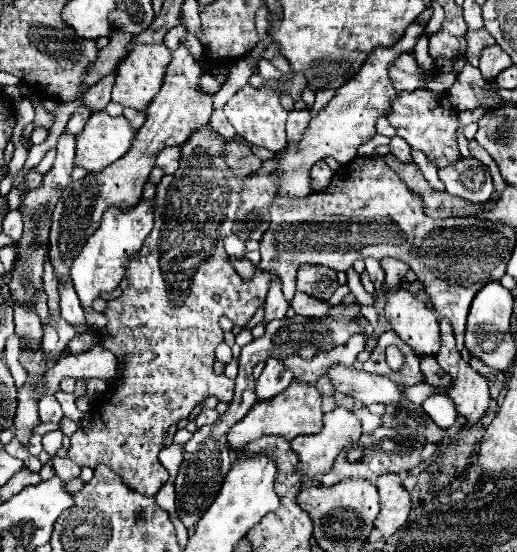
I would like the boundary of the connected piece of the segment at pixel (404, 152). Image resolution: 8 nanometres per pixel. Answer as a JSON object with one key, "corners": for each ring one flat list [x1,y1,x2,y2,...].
{"corners":[[393,136,389,148,391,148,391,154,395,154,401,162,411,162,411,146,407,146,407,142,403,142,403,138]]}

